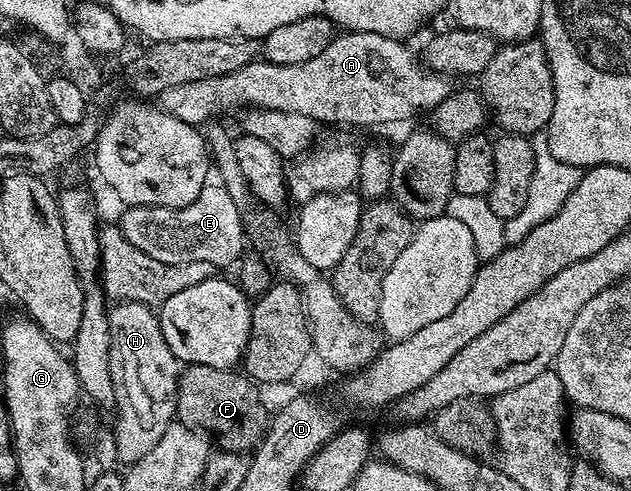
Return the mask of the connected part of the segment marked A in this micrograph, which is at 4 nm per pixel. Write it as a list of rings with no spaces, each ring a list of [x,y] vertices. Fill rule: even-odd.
[[[348,32],[336,35],[333,42],[329,42],[329,46],[325,46],[325,50],[321,50],[321,54],[317,54],[317,58],[309,58],[309,62],[301,62],[300,64],[271,64],[265,58],[257,58],[249,66],[241,66],[241,70],[237,70],[231,74],[221,74],[215,78],[201,78],[197,82],[181,82],[181,86],[169,86],[164,92],[160,92],[157,97],[158,107],[164,112],[173,114],[177,118],[181,118],[181,122],[186,124],[194,124],[196,126],[206,125],[208,122],[219,118],[222,112],[227,112],[230,108],[239,108],[238,110],[246,110],[248,108],[264,108],[265,110],[281,110],[289,114],[305,114],[309,118],[313,118],[320,125],[323,124],[348,124],[351,128],[375,128],[378,124],[395,124],[398,120],[407,120],[410,116],[415,116],[418,112],[428,113],[442,100],[450,96],[453,91],[452,81],[448,79],[442,72],[433,72],[426,67],[422,59],[419,60],[406,48],[403,40],[395,40],[391,36],[382,36],[381,34],[373,34],[372,32]]]

